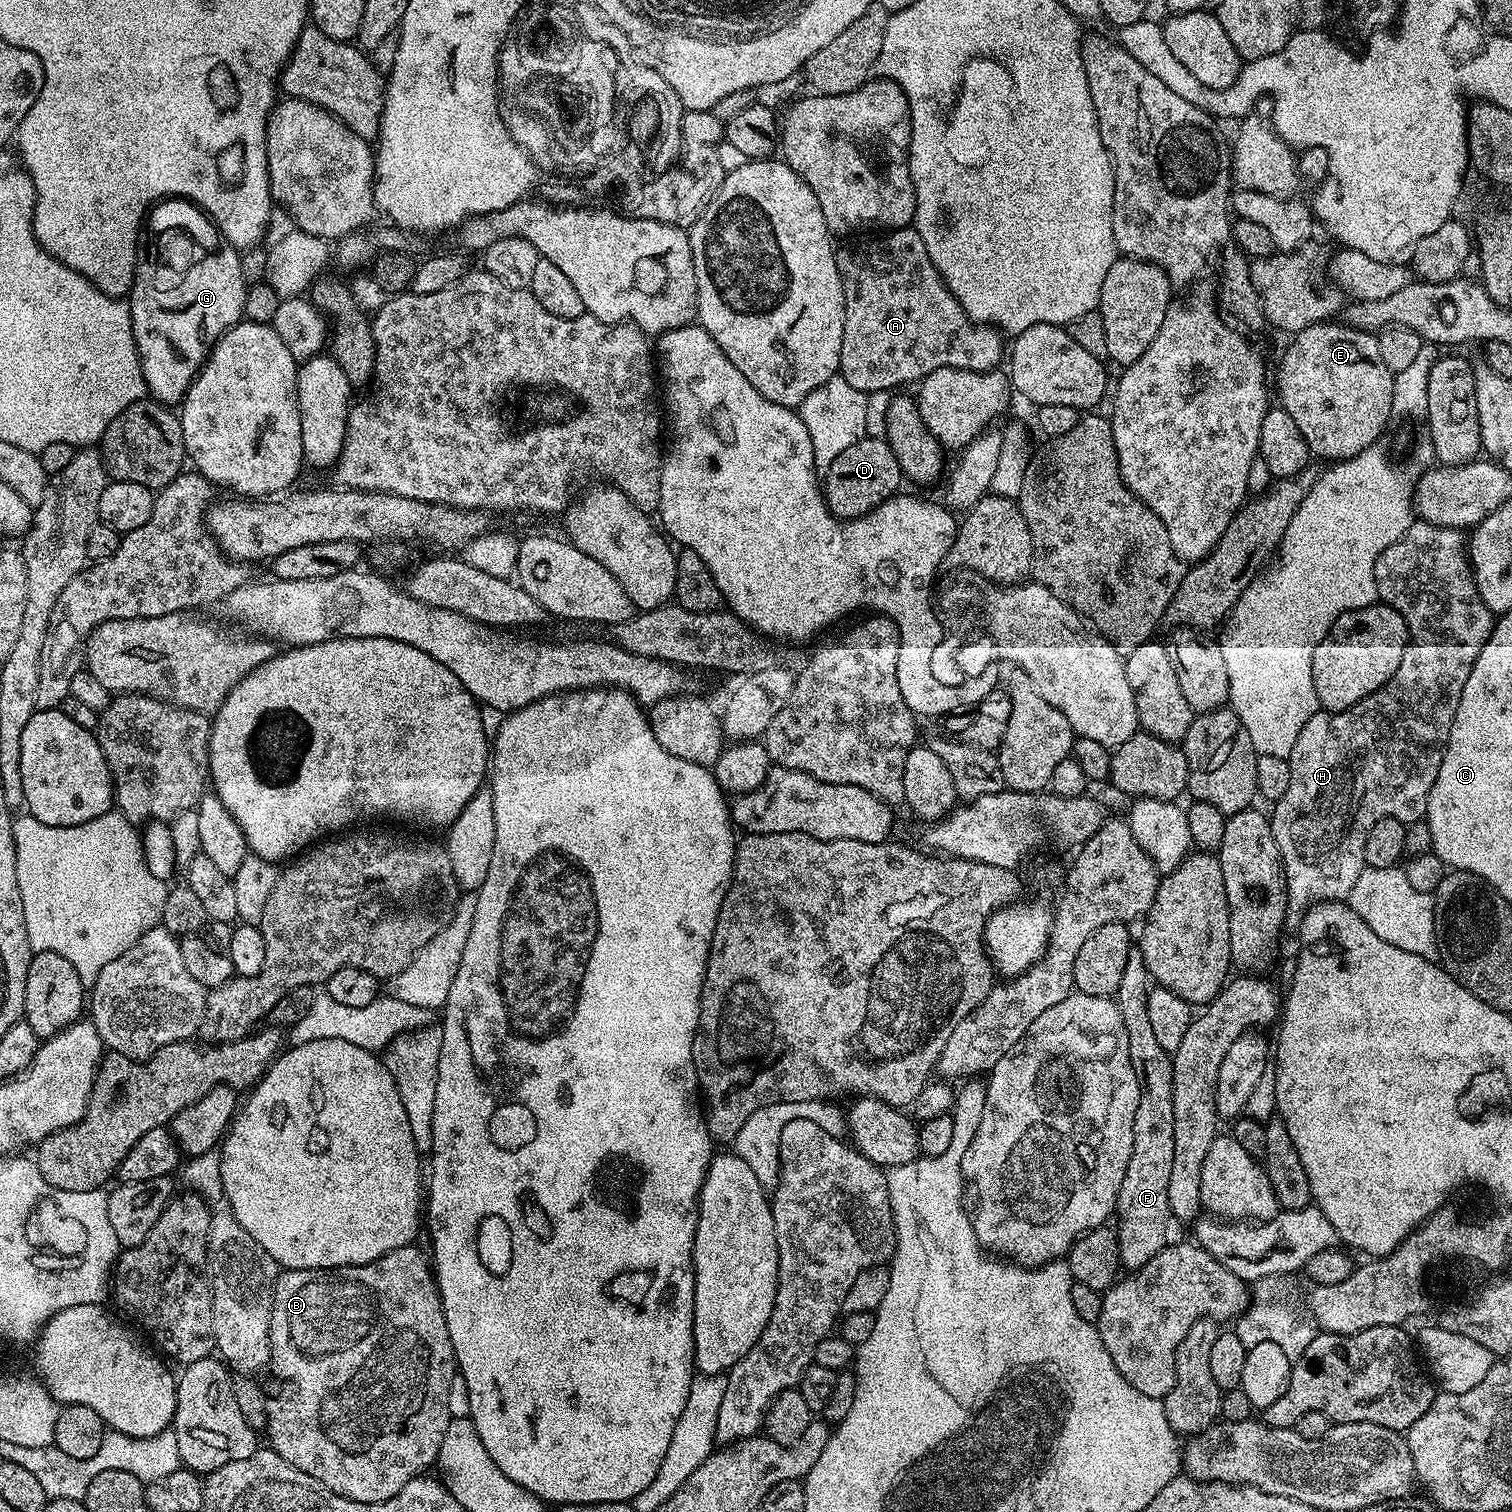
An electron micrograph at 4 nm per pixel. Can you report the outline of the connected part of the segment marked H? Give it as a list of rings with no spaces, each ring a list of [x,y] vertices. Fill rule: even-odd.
[[[1413,522],[1398,542],[1394,542],[1378,558],[1374,566],[1376,579],[1376,595],[1383,603],[1388,604],[1408,623],[1408,645],[1402,654],[1402,662],[1398,670],[1374,694],[1367,696],[1362,702],[1350,706],[1341,712],[1317,711],[1315,716],[1302,726],[1302,734],[1298,734],[1298,742],[1294,742],[1294,750],[1288,756],[1290,766],[1290,787],[1280,800],[1275,801],[1273,812],[1270,812],[1274,842],[1278,842],[1280,857],[1284,863],[1284,878],[1288,889],[1288,898],[1293,905],[1311,905],[1313,902],[1340,902],[1354,890],[1354,882],[1358,882],[1358,874],[1362,874],[1366,867],[1364,855],[1366,854],[1366,834],[1370,834],[1370,826],[1382,818],[1398,818],[1403,824],[1408,825],[1415,820],[1423,820],[1428,815],[1428,799],[1430,790],[1438,778],[1438,770],[1442,766],[1444,747],[1448,745],[1450,726],[1454,722],[1454,714],[1458,710],[1458,702],[1462,698],[1462,690],[1466,686],[1466,678],[1470,678],[1472,663],[1478,658],[1482,646],[1492,633],[1494,613],[1485,605],[1483,598],[1478,594],[1476,581],[1472,579],[1472,570],[1466,559],[1466,540],[1457,529],[1438,528],[1434,524]]]

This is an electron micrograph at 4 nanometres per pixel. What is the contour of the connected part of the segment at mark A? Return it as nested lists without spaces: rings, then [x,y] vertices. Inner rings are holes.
[[[915,227],[894,228],[883,234],[876,234],[873,240],[864,240],[853,248],[836,248],[836,265],[844,291],[844,329],[842,330],[842,354],[840,355],[839,375],[854,386],[854,390],[862,390],[866,394],[872,392],[888,392],[891,388],[900,388],[903,384],[915,385],[934,370],[943,368],[961,368],[962,370],[974,370],[975,372],[990,372],[1001,367],[1000,359],[1006,356],[1006,340],[997,329],[987,325],[970,322],[968,315],[962,310],[960,304],[954,298],[952,291],[948,289],[940,272],[934,266],[930,254],[926,250],[926,242],[922,242],[920,235],[916,233]]]

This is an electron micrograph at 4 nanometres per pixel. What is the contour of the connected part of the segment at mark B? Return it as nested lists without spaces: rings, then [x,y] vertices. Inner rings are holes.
[[[415,1243],[402,1246],[398,1250],[390,1250],[386,1254],[382,1254],[382,1258],[378,1258],[374,1262],[366,1262],[365,1264],[347,1264],[345,1268],[330,1268],[321,1270],[319,1268],[290,1268],[281,1271],[276,1278],[276,1285],[272,1287],[272,1354],[273,1357],[279,1358],[280,1355],[296,1356],[296,1364],[288,1365],[286,1361],[277,1359],[276,1372],[282,1379],[288,1380],[288,1388],[284,1388],[281,1392],[271,1393],[266,1402],[266,1414],[268,1415],[268,1426],[266,1435],[272,1439],[270,1444],[271,1451],[279,1454],[283,1460],[290,1462],[290,1466],[294,1466],[298,1470],[302,1470],[306,1474],[310,1474],[310,1478],[314,1478],[318,1482],[322,1482],[322,1486],[326,1486],[334,1494],[350,1498],[354,1502],[386,1502],[390,1498],[394,1498],[394,1494],[398,1494],[398,1490],[402,1490],[402,1486],[406,1486],[406,1482],[416,1479],[417,1476],[427,1473],[431,1464],[435,1465],[440,1458],[440,1447],[442,1440],[446,1435],[450,1412],[448,1412],[448,1395],[452,1392],[452,1379],[455,1381],[458,1376],[456,1366],[456,1355],[452,1349],[450,1342],[450,1330],[446,1330],[446,1314],[442,1310],[442,1302],[440,1301],[440,1291],[436,1289],[436,1277],[433,1269],[430,1267],[429,1259],[424,1255],[420,1256],[420,1252],[416,1249]]]

